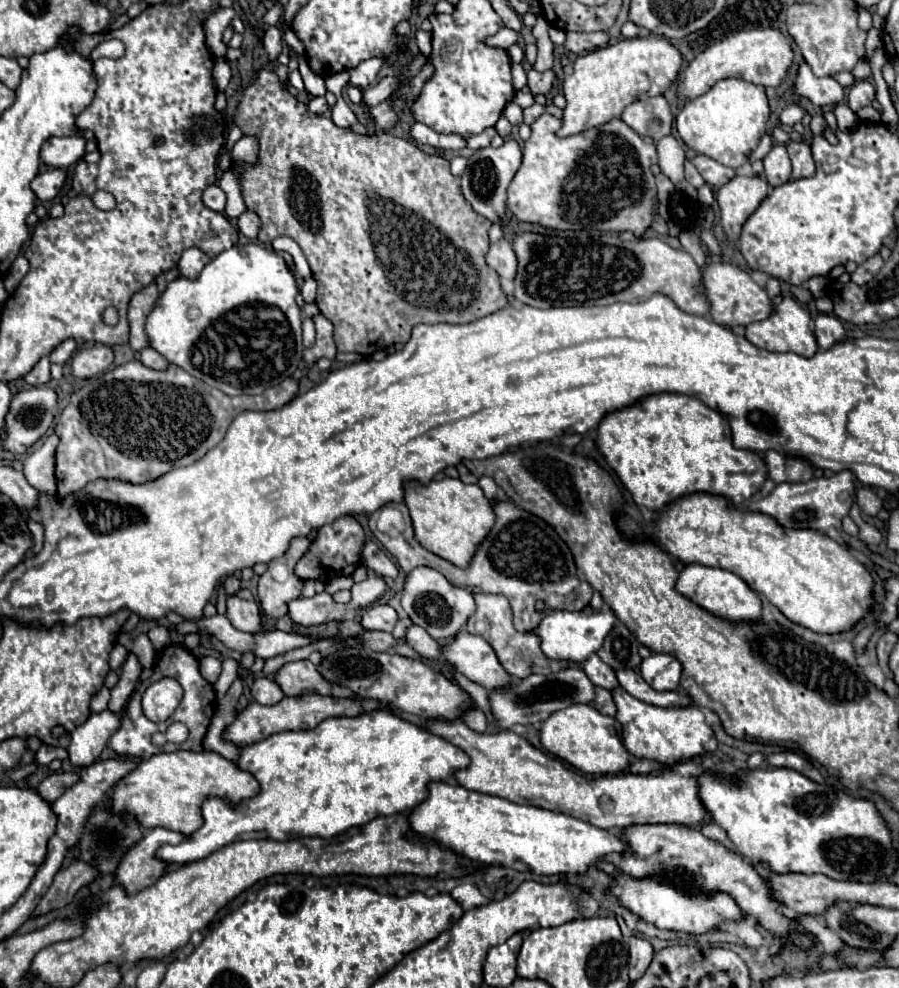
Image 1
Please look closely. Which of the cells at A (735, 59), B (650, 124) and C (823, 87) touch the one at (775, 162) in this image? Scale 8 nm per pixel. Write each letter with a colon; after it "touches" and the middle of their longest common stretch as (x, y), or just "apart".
A: apart
B: apart
C: apart

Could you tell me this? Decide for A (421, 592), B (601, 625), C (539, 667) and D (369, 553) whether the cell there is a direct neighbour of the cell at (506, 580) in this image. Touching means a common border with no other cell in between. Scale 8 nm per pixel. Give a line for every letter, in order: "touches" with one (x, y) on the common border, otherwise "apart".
A: touches (443, 576)
B: touches (550, 610)
C: touches (509, 606)
D: touches (378, 543)

